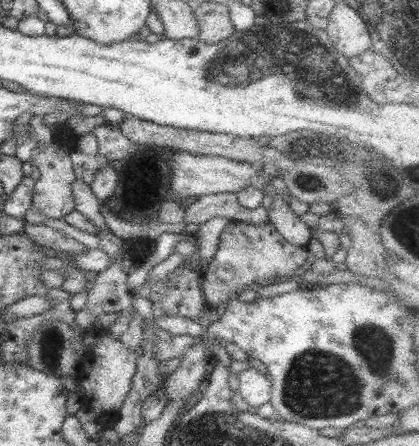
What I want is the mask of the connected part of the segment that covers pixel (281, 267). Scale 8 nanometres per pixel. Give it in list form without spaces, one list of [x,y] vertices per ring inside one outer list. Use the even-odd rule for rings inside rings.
[[[229,221],[218,236],[215,254],[206,271],[200,273],[201,296],[209,308],[224,304],[232,297],[245,296],[244,289],[256,281],[267,283],[281,276],[292,278],[295,270],[307,259],[310,256],[306,247],[289,244],[270,222],[247,224]]]

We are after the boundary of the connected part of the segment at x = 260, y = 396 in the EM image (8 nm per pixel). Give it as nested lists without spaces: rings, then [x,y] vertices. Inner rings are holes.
[[[249,367],[237,375],[239,388],[236,391],[248,407],[258,408],[268,403],[270,398],[270,381],[265,375]]]

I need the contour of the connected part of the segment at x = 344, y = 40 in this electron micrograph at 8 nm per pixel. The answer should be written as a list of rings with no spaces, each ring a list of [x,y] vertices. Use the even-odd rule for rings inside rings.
[[[343,1],[334,3],[324,32],[338,54],[347,59],[365,52],[371,46],[363,20]]]

